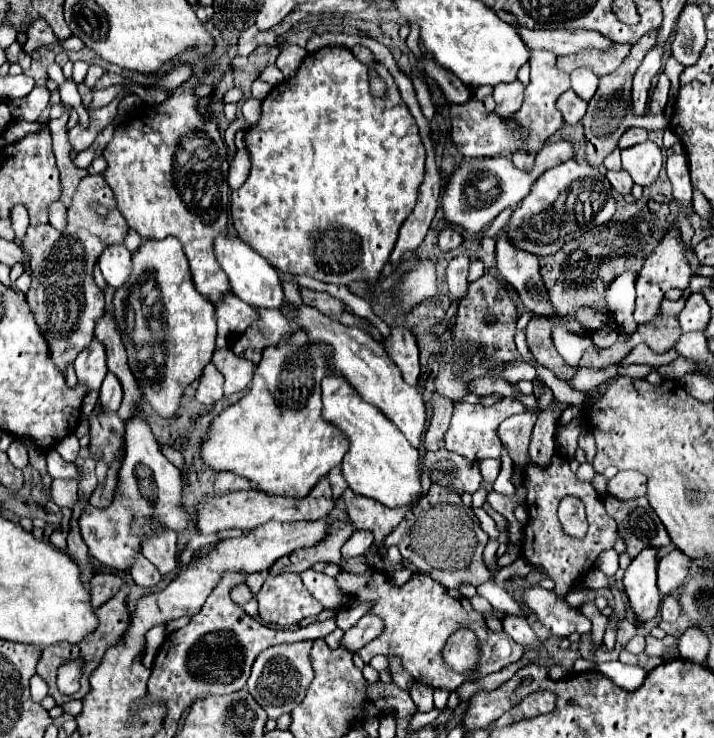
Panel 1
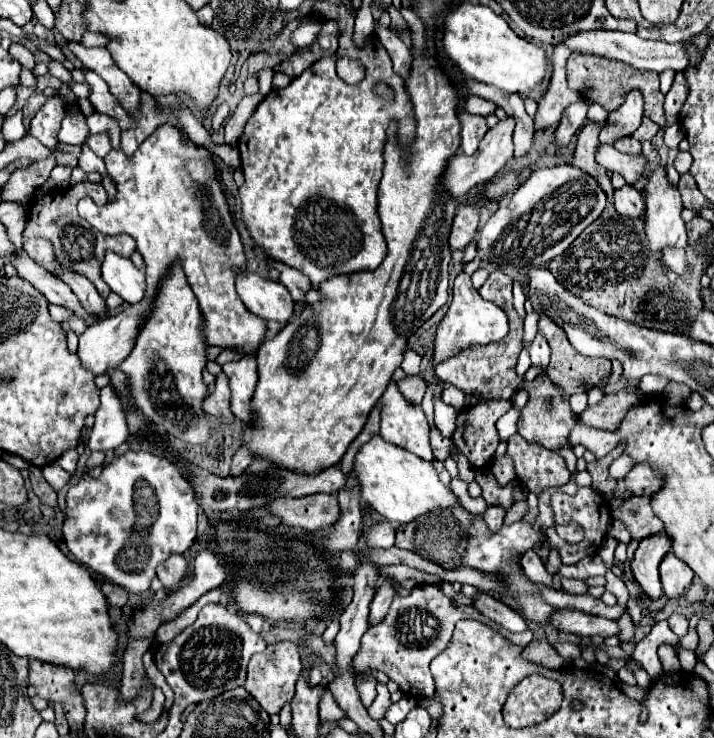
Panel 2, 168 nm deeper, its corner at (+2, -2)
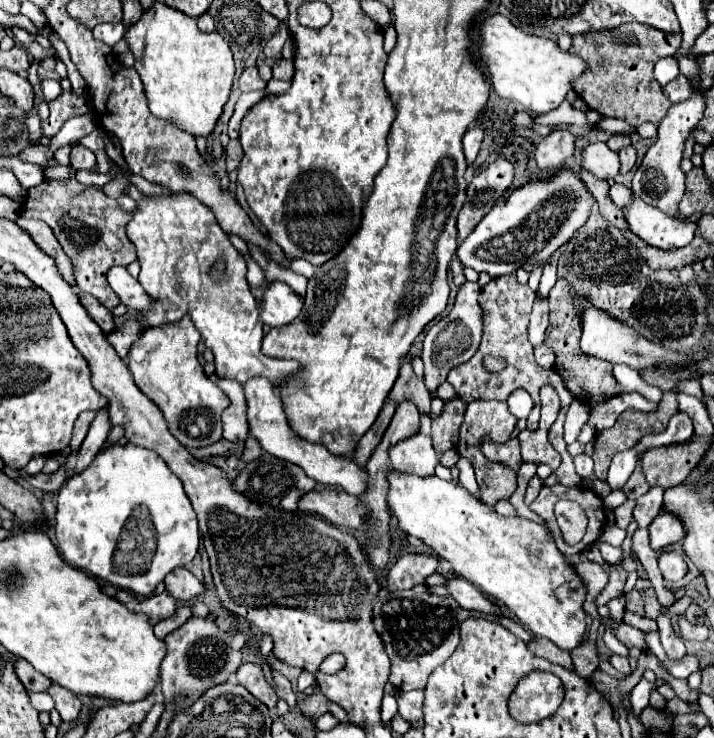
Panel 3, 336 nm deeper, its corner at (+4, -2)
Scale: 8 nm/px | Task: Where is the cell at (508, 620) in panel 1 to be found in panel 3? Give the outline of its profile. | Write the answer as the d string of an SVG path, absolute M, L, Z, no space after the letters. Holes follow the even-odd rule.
M451 578L447 582L447 590L465 610L475 610L475 612L483 612L483 614L497 614L497 606L493 602L489 602L485 598L485 594L479 588L475 588L473 584L469 584L467 580Z

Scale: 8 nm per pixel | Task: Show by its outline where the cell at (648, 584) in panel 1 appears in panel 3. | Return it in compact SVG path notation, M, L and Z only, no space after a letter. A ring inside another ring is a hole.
M661 512L649 526L651 548L659 550L685 538L685 526L671 512Z

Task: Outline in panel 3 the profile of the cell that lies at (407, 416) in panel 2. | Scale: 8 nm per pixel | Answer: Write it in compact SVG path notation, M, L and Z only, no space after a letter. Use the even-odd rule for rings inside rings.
M415 434L399 444L395 444L389 450L391 466L397 472L405 474L417 474L417 476L433 476L437 454L433 450L433 444L427 436Z

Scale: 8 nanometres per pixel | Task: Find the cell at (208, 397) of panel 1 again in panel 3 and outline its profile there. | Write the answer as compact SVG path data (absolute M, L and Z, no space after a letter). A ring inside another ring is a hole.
M219 380L219 388L229 396L231 406L223 412L223 438L229 442L245 442L249 436L247 424L247 400L243 386L235 380Z

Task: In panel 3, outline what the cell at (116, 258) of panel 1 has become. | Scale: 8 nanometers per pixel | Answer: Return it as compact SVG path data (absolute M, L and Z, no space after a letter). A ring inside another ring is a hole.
M113 266L107 274L107 280L113 292L129 310L145 312L151 308L151 296L147 296L145 288L141 288L139 280L133 278L125 266Z

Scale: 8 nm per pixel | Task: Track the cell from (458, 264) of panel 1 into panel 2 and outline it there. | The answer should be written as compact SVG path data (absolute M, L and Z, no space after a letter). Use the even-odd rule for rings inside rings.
M459 274L453 284L453 300L449 304L449 310L445 318L441 320L437 328L437 338L435 338L435 364L443 362L445 358L453 356L461 348L467 348L469 344L489 344L501 340L509 332L507 326L507 316L503 310L497 308L497 304L491 304L479 296L479 292L473 288L471 278L467 274Z

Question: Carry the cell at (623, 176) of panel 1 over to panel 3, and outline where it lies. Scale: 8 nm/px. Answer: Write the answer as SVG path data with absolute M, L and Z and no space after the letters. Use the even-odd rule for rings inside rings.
M633 198L631 206L627 206L623 212L631 232L655 248L677 250L687 246L695 236L695 222L675 220L639 198Z

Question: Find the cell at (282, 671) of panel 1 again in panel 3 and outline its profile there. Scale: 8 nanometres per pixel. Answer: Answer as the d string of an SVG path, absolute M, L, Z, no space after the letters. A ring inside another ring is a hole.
M241 664L241 668L237 670L235 674L235 680L245 686L257 700L261 700L271 712L277 712L275 710L275 704L277 704L277 694L275 690L267 684L265 676L263 676L263 670L261 670L261 664Z

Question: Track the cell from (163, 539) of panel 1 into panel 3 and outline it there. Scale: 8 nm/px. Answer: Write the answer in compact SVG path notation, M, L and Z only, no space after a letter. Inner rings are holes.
M175 568L165 578L167 592L177 600L195 600L205 592L205 586L201 580L197 580L187 568Z

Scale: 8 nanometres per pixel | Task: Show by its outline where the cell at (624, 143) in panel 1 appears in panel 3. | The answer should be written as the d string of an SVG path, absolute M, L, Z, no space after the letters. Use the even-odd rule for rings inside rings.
M627 146L619 152L619 158L621 158L621 168L619 168L619 174L627 174L633 164L635 164L635 148L633 146Z

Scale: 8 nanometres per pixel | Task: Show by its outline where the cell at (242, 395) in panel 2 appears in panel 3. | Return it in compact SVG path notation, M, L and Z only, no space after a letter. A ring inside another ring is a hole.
M251 378L245 384L245 396L247 396L247 406L249 406L249 410L247 410L249 430L271 456L277 456L281 460L287 460L287 462L293 462L293 464L301 466L305 470L305 474L319 484L341 486L345 492L349 492L353 496L365 494L365 484L369 484L369 474L365 472L365 468L357 466L347 456L331 454L323 444L313 444L313 442L307 442L307 440L299 438L291 430L291 426L287 422L287 416L285 416L285 410L283 410L283 404L281 404L281 398L277 396L277 392L269 384L269 380Z

